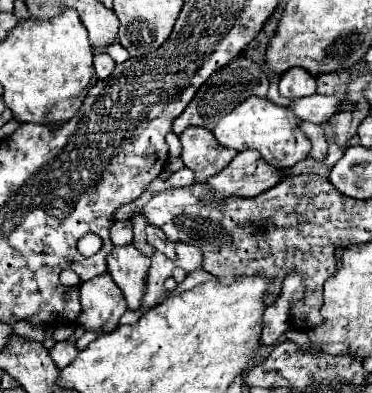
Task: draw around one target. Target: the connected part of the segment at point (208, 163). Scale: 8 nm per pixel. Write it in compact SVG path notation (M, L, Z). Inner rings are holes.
M190 127L180 137L182 161L194 171L196 181L204 183L208 177L220 173L238 151L218 145L214 135L202 127Z

